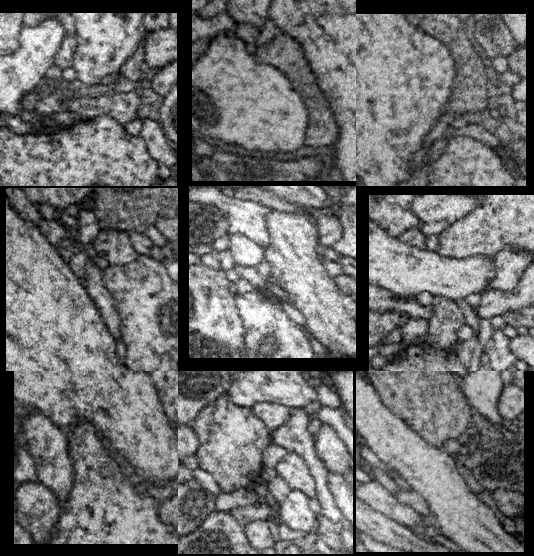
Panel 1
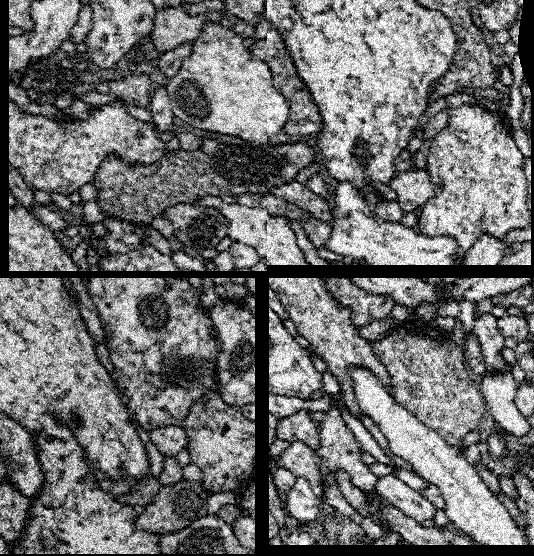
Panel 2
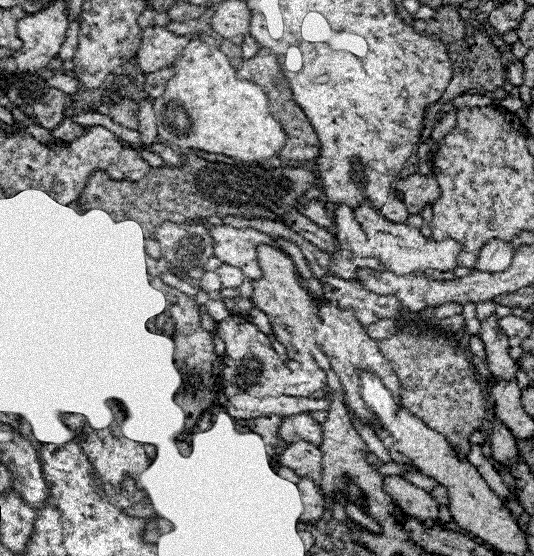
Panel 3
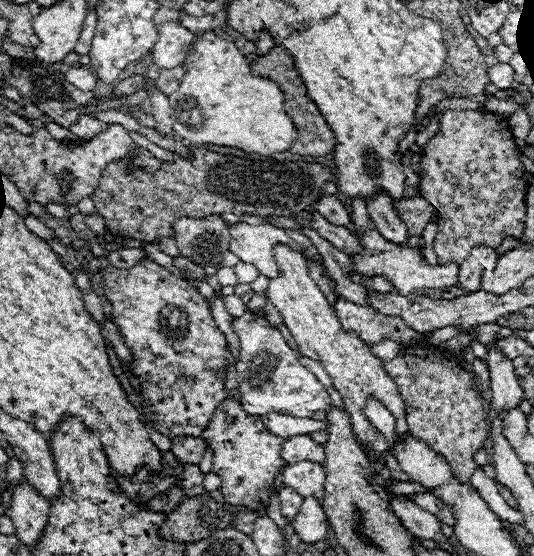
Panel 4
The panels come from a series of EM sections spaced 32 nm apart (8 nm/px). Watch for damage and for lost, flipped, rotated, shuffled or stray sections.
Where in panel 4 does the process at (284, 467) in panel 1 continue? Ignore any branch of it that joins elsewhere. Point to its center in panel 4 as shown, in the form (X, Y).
(308, 479)

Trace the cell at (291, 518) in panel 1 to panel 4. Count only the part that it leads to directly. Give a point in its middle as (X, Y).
(311, 524)

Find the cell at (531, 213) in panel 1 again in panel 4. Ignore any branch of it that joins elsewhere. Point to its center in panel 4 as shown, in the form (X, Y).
(474, 191)

